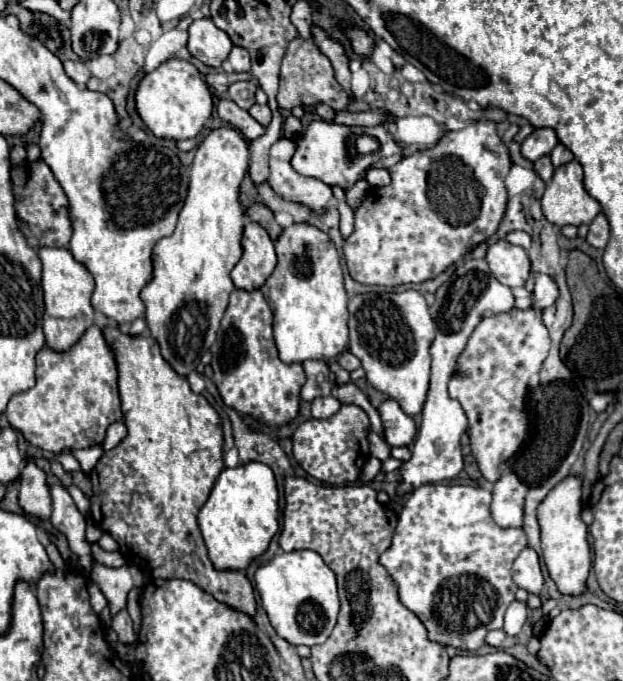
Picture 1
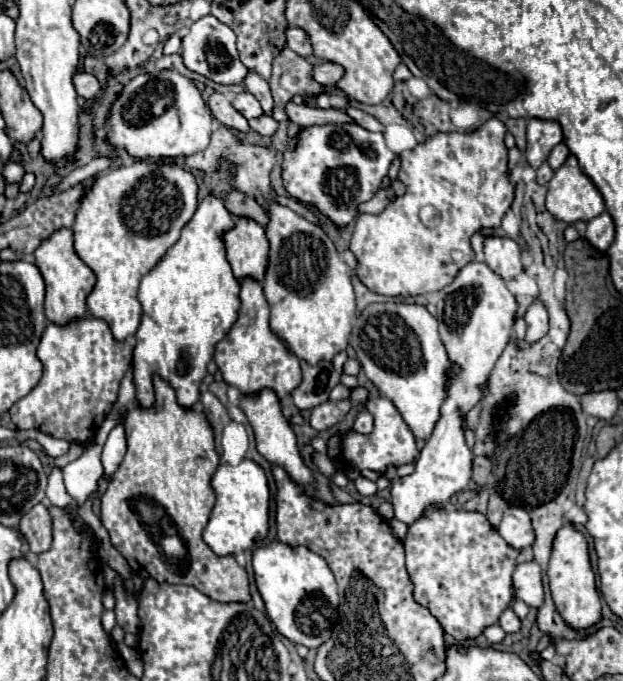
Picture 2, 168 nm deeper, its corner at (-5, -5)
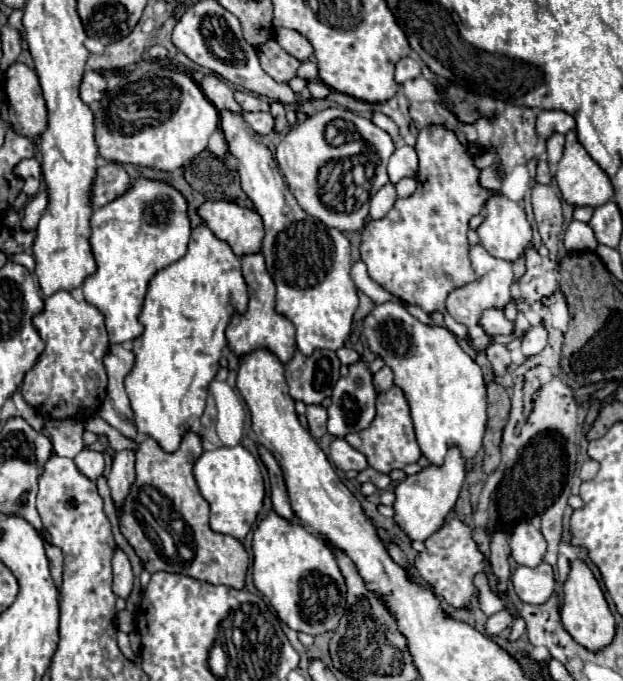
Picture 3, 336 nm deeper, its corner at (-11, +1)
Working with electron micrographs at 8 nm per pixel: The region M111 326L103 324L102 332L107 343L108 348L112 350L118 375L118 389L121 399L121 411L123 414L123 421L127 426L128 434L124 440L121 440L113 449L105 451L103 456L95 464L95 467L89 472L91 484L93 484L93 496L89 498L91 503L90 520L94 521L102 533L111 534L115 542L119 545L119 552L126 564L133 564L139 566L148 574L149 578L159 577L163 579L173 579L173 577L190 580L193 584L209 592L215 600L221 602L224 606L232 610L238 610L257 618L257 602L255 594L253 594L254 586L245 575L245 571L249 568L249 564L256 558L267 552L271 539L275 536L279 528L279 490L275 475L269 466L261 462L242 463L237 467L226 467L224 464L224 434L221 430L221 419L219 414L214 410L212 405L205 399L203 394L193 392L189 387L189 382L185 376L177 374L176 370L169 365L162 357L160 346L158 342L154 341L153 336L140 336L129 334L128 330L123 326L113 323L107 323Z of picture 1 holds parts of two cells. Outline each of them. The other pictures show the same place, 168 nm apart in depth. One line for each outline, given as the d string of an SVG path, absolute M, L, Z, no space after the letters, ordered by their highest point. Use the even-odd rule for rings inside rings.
M103 324L102 332L117 365L121 411L128 434L113 449L105 451L89 472L93 484L93 496L89 498L90 520L102 533L111 534L126 564L139 566L149 578L190 580L224 606L253 619L257 618L254 586L245 572L215 570L197 522L200 508L211 495L218 474L226 467L223 460L224 434L219 414L203 394L193 392L185 376L177 374L165 361L153 336L129 334L123 326L107 324L111 326Z
M261 462L225 467L218 474L211 495L200 508L197 522L215 570L245 572L249 564L267 552L279 528L279 490L275 475Z

